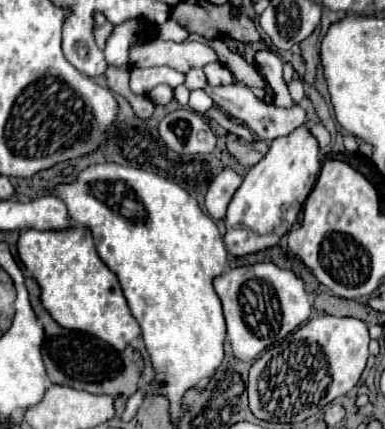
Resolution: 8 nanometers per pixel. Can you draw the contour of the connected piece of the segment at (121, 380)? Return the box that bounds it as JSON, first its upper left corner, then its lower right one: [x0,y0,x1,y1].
[27,276,143,412]

